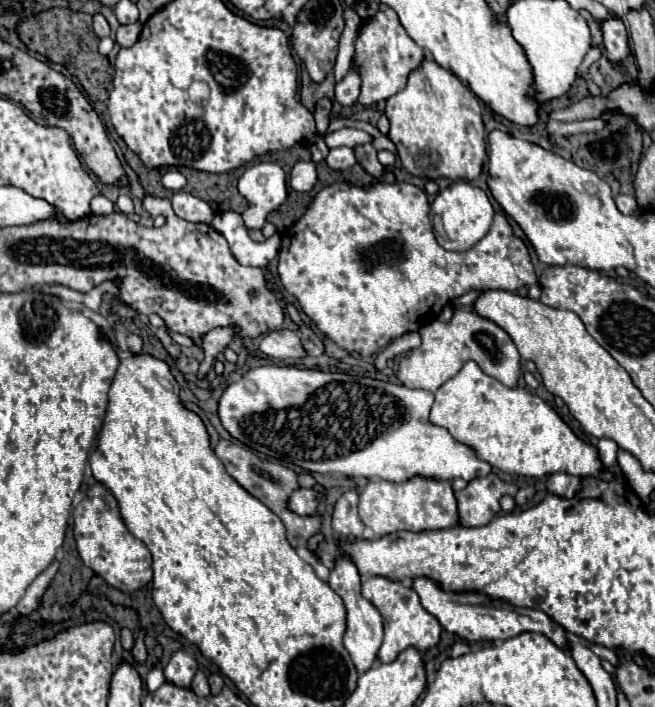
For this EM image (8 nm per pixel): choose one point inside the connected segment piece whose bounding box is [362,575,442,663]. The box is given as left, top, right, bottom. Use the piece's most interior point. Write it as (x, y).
(406, 624)

